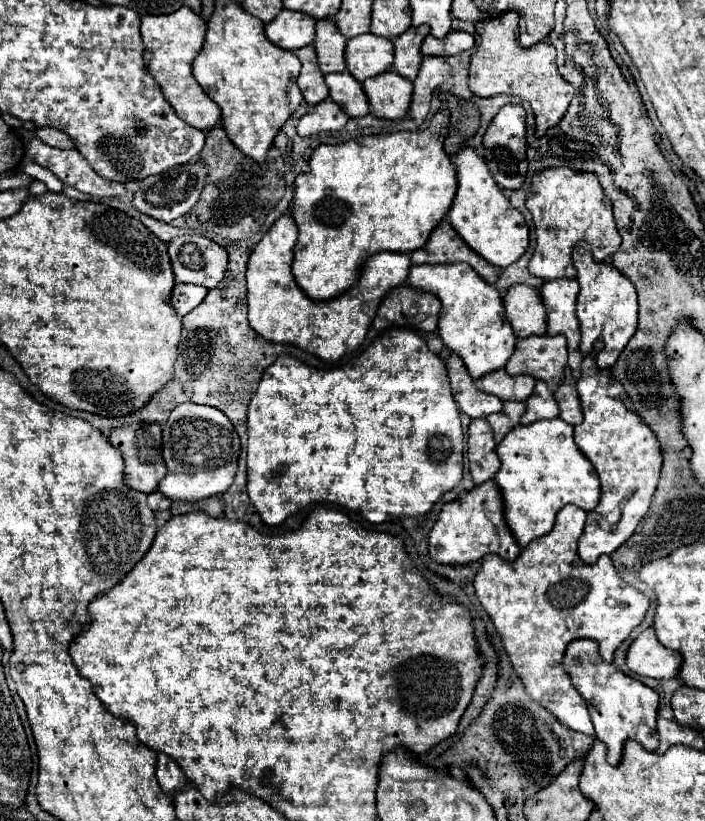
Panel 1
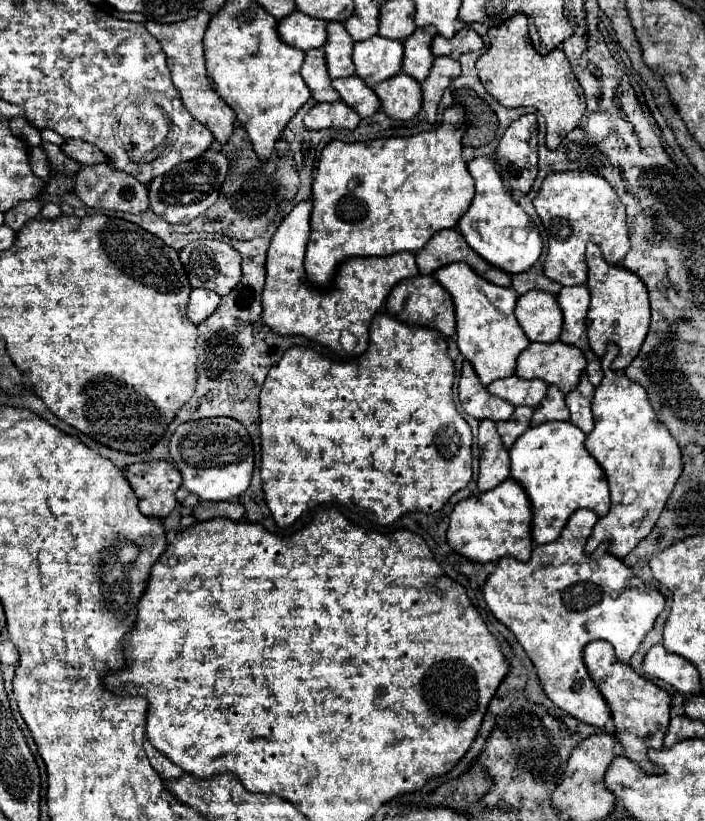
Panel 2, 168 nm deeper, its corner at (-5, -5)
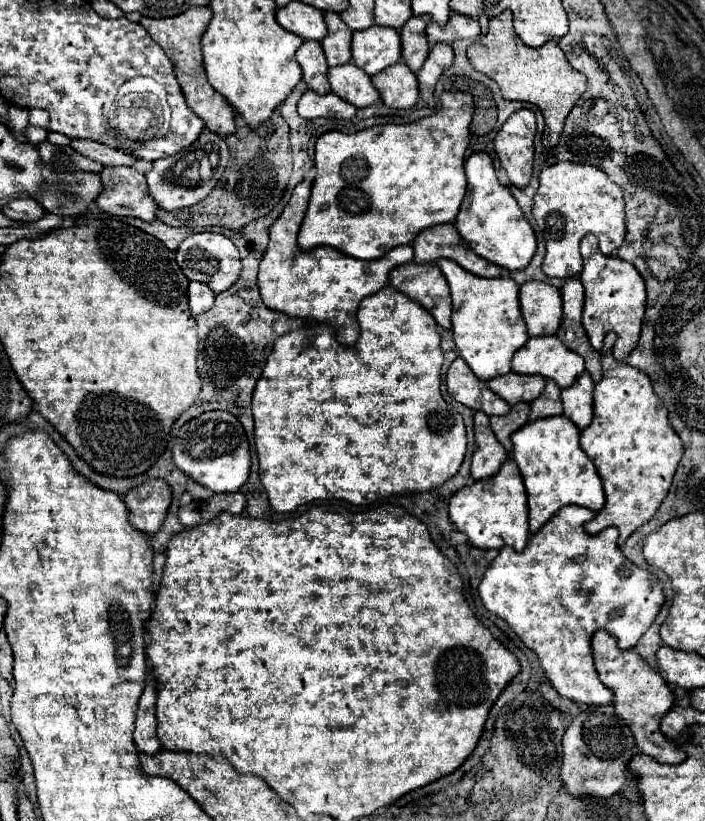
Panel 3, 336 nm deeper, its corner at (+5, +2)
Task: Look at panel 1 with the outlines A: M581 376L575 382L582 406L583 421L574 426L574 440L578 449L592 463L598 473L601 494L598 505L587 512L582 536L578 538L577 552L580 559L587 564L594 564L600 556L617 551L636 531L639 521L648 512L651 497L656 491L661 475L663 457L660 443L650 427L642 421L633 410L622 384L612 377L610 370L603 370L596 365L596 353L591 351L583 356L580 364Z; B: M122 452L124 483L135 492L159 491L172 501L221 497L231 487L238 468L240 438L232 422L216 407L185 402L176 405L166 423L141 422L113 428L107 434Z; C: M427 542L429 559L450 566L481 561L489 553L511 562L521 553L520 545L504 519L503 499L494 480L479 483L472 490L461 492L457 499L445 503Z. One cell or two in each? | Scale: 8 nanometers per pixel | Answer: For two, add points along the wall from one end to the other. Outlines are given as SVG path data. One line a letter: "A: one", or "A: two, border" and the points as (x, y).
A: one
B: two, border (161, 424), (161, 452), (166, 471), (157, 484), (157, 490)
C: one

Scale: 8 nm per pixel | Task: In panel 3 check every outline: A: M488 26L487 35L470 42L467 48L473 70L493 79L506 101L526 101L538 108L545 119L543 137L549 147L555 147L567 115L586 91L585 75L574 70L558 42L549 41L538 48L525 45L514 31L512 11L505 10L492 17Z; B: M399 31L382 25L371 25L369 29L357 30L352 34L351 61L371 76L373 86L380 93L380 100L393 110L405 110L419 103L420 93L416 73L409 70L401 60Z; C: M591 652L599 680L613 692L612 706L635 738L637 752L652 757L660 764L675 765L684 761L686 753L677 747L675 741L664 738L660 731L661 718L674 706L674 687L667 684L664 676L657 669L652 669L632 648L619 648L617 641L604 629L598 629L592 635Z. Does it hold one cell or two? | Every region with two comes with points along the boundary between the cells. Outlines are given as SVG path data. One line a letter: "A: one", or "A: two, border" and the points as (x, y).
A: one
B: two, border (400, 60), (386, 66), (371, 76)
C: one

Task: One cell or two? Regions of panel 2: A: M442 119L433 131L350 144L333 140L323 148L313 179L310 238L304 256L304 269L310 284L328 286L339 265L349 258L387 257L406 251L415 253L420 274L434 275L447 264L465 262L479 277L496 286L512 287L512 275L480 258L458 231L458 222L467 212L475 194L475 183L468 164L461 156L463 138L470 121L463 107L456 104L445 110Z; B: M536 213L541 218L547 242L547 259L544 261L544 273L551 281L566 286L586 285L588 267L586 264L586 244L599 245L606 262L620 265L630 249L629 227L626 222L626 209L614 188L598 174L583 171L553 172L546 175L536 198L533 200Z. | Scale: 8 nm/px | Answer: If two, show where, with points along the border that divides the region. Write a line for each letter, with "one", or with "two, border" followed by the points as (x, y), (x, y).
A: two, border (457, 227), (439, 229), (415, 253)
B: one

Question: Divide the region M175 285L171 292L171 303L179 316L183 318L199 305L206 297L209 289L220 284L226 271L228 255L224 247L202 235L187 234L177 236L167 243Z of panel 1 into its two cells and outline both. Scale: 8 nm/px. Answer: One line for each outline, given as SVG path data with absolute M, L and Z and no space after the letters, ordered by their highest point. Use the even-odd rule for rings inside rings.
M202 235L177 236L167 243L175 284L201 285L214 289L226 271L228 255L224 247Z
M182 284L174 285L171 292L171 303L179 316L183 318L199 305L204 300L208 293L208 289L201 287L201 285Z

